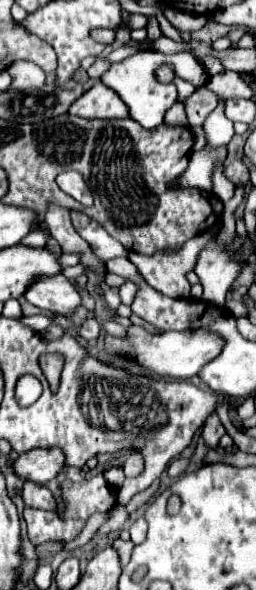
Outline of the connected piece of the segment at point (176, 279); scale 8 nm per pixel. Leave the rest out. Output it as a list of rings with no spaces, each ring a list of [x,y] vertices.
[[[209,232],[199,234],[197,238],[191,238],[185,242],[185,246],[179,252],[159,252],[153,256],[145,254],[129,254],[129,260],[139,268],[143,278],[159,292],[171,296],[171,298],[189,298],[189,282],[185,274],[193,270],[197,254],[209,240]]]

